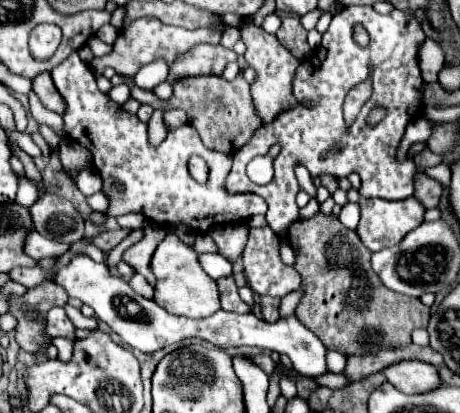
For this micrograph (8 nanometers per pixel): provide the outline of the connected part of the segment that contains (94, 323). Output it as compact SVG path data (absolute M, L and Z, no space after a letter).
M66 304L66 306L64 306L64 310L66 310L66 314L78 329L88 329L91 331L98 329L98 321L95 317L85 317L80 312L80 309L70 306L70 304Z

